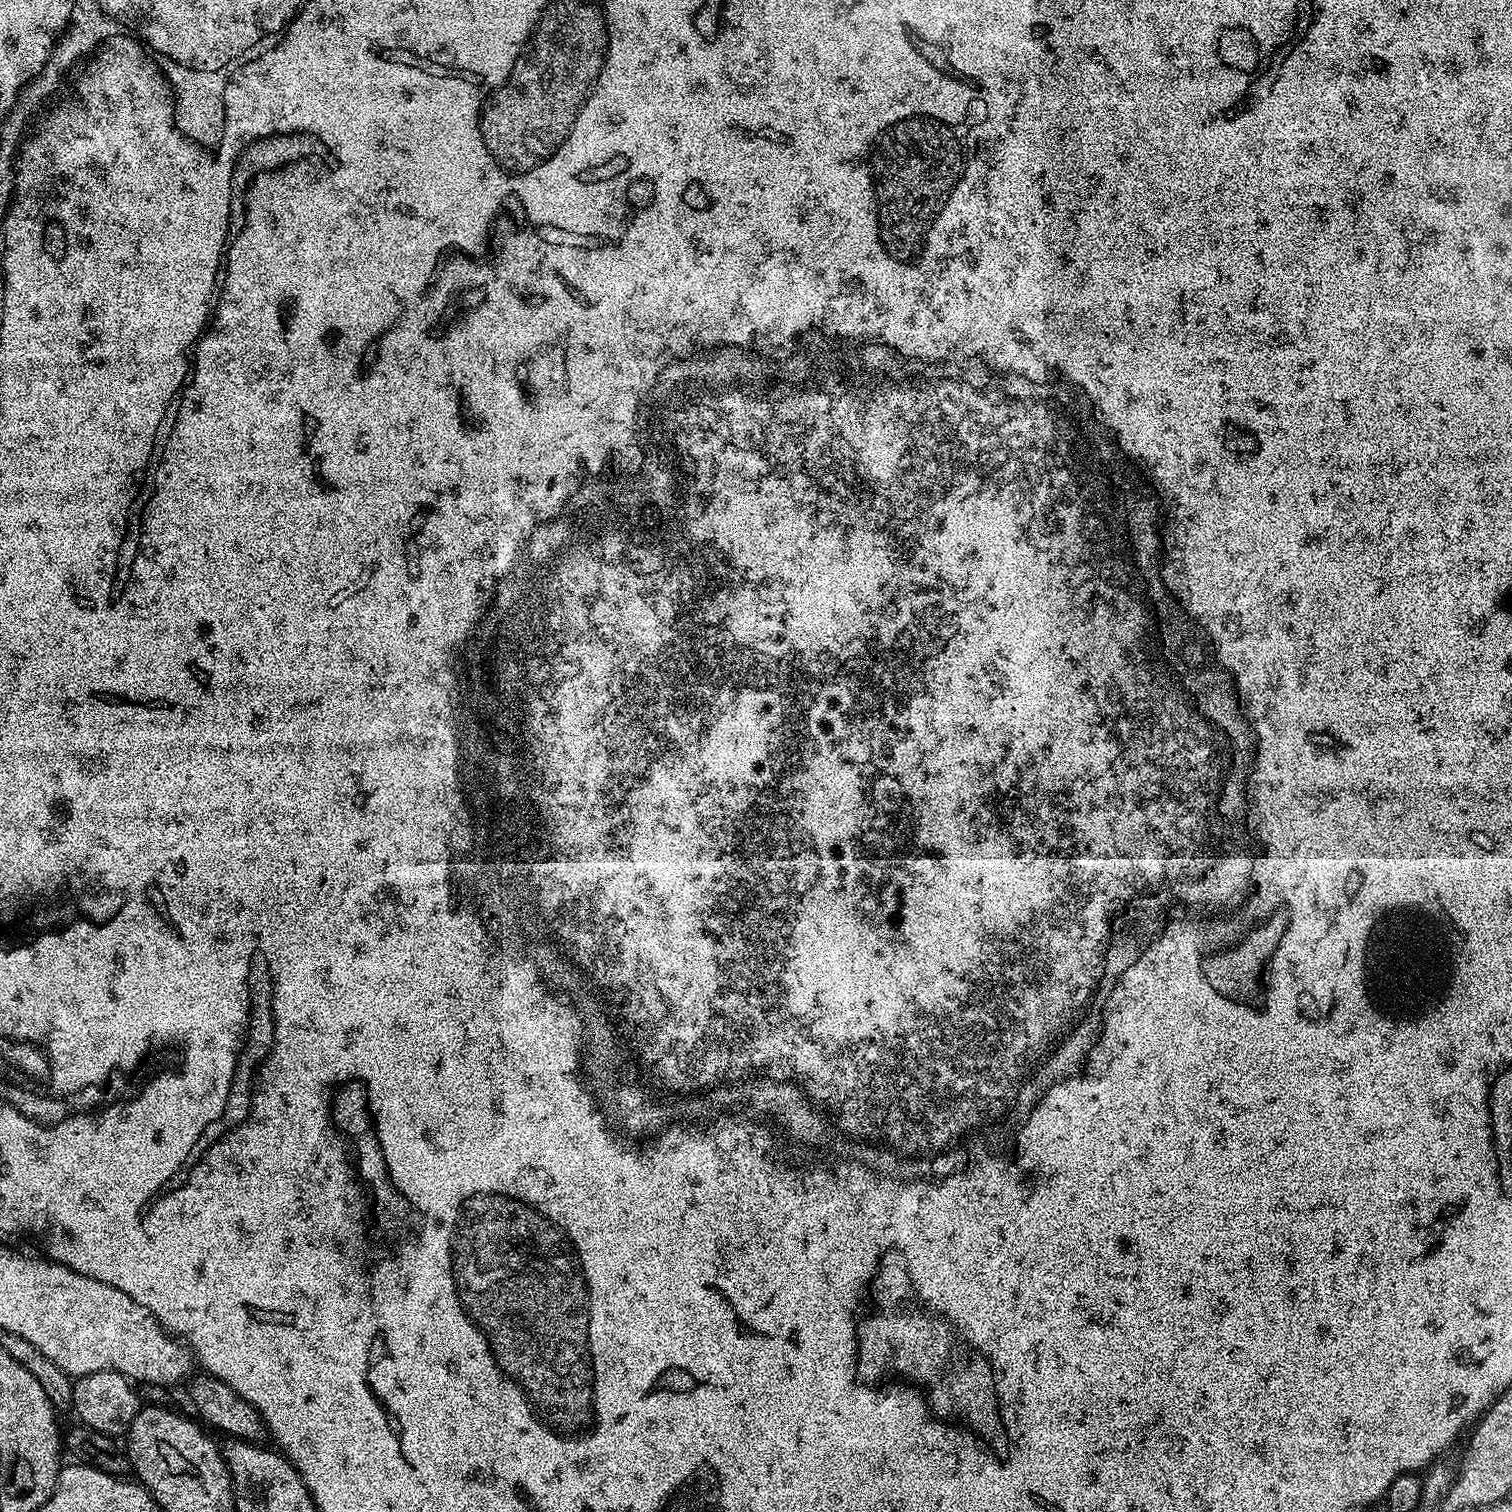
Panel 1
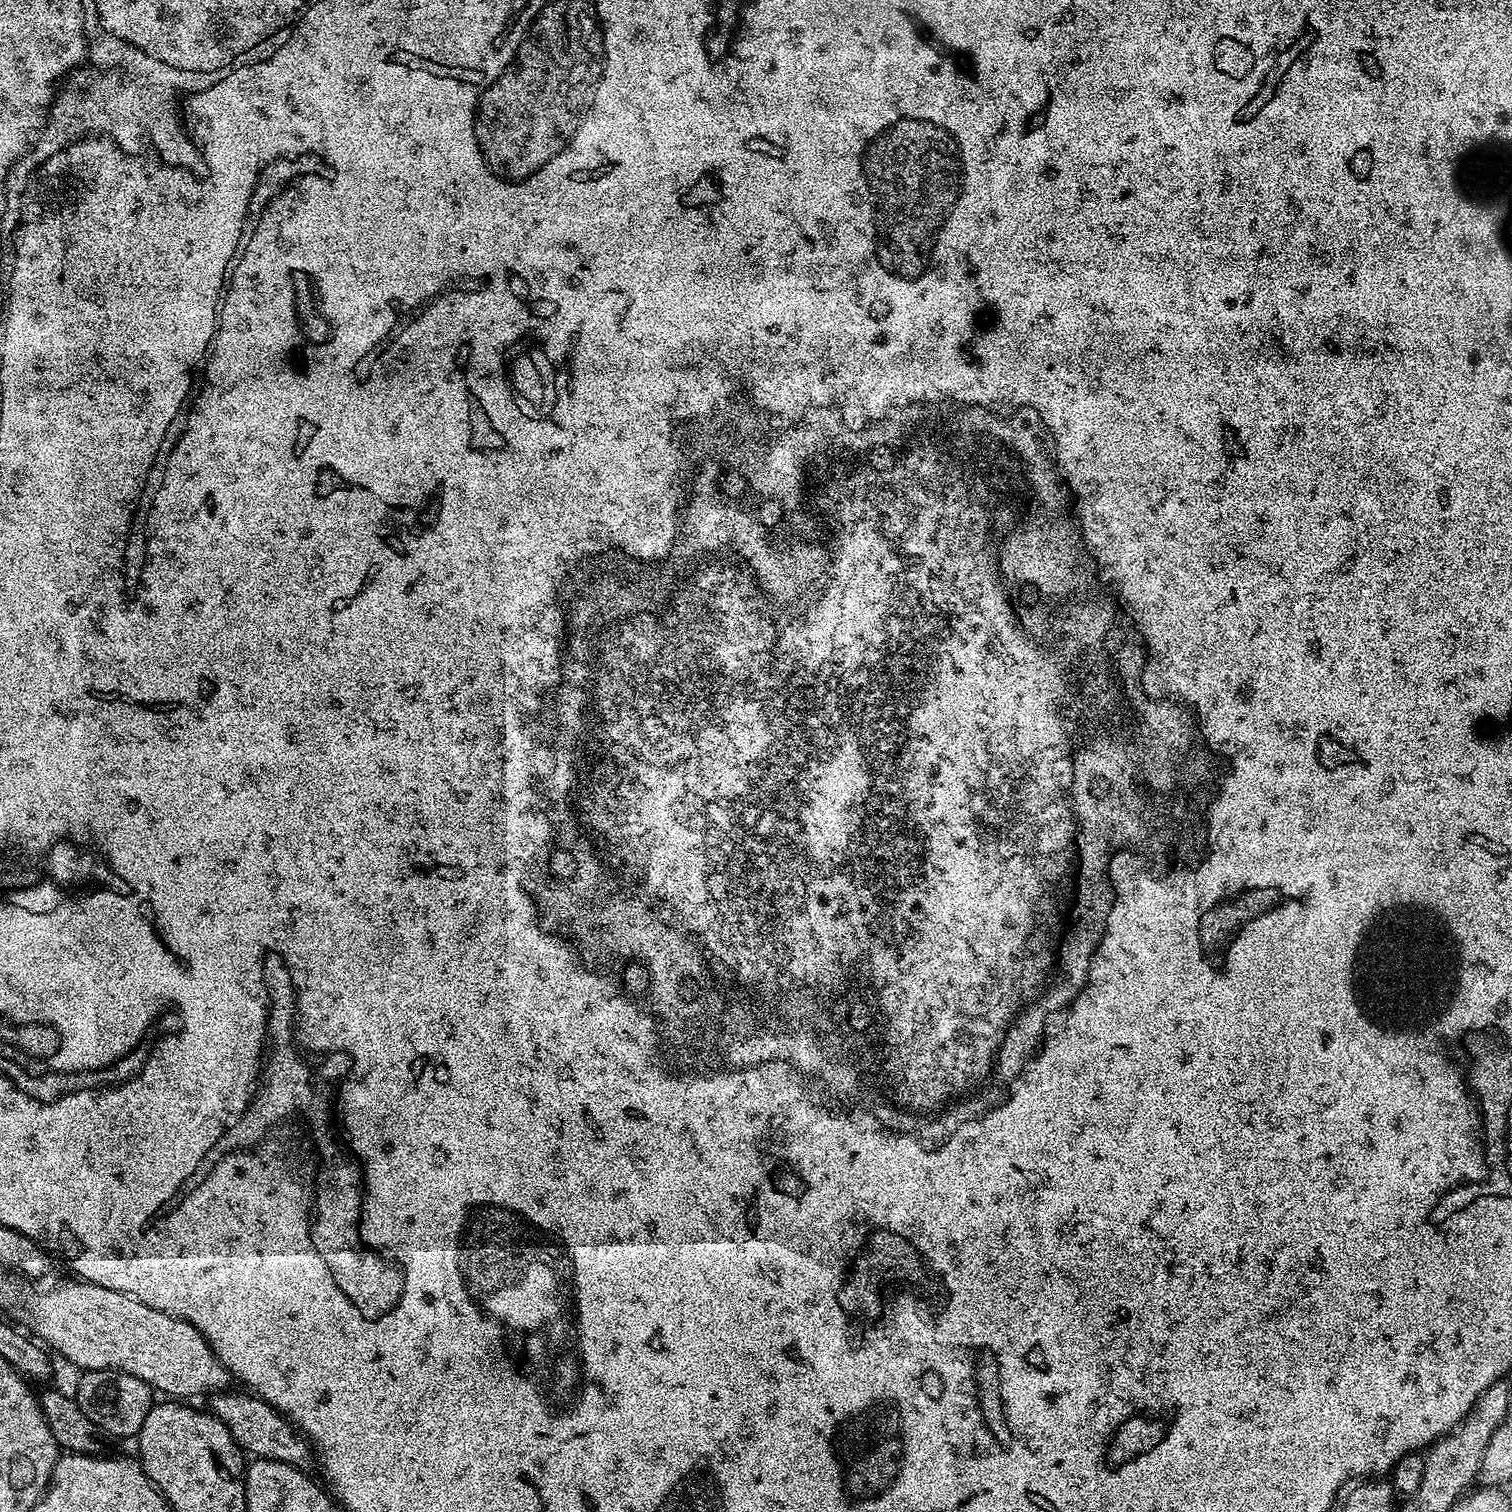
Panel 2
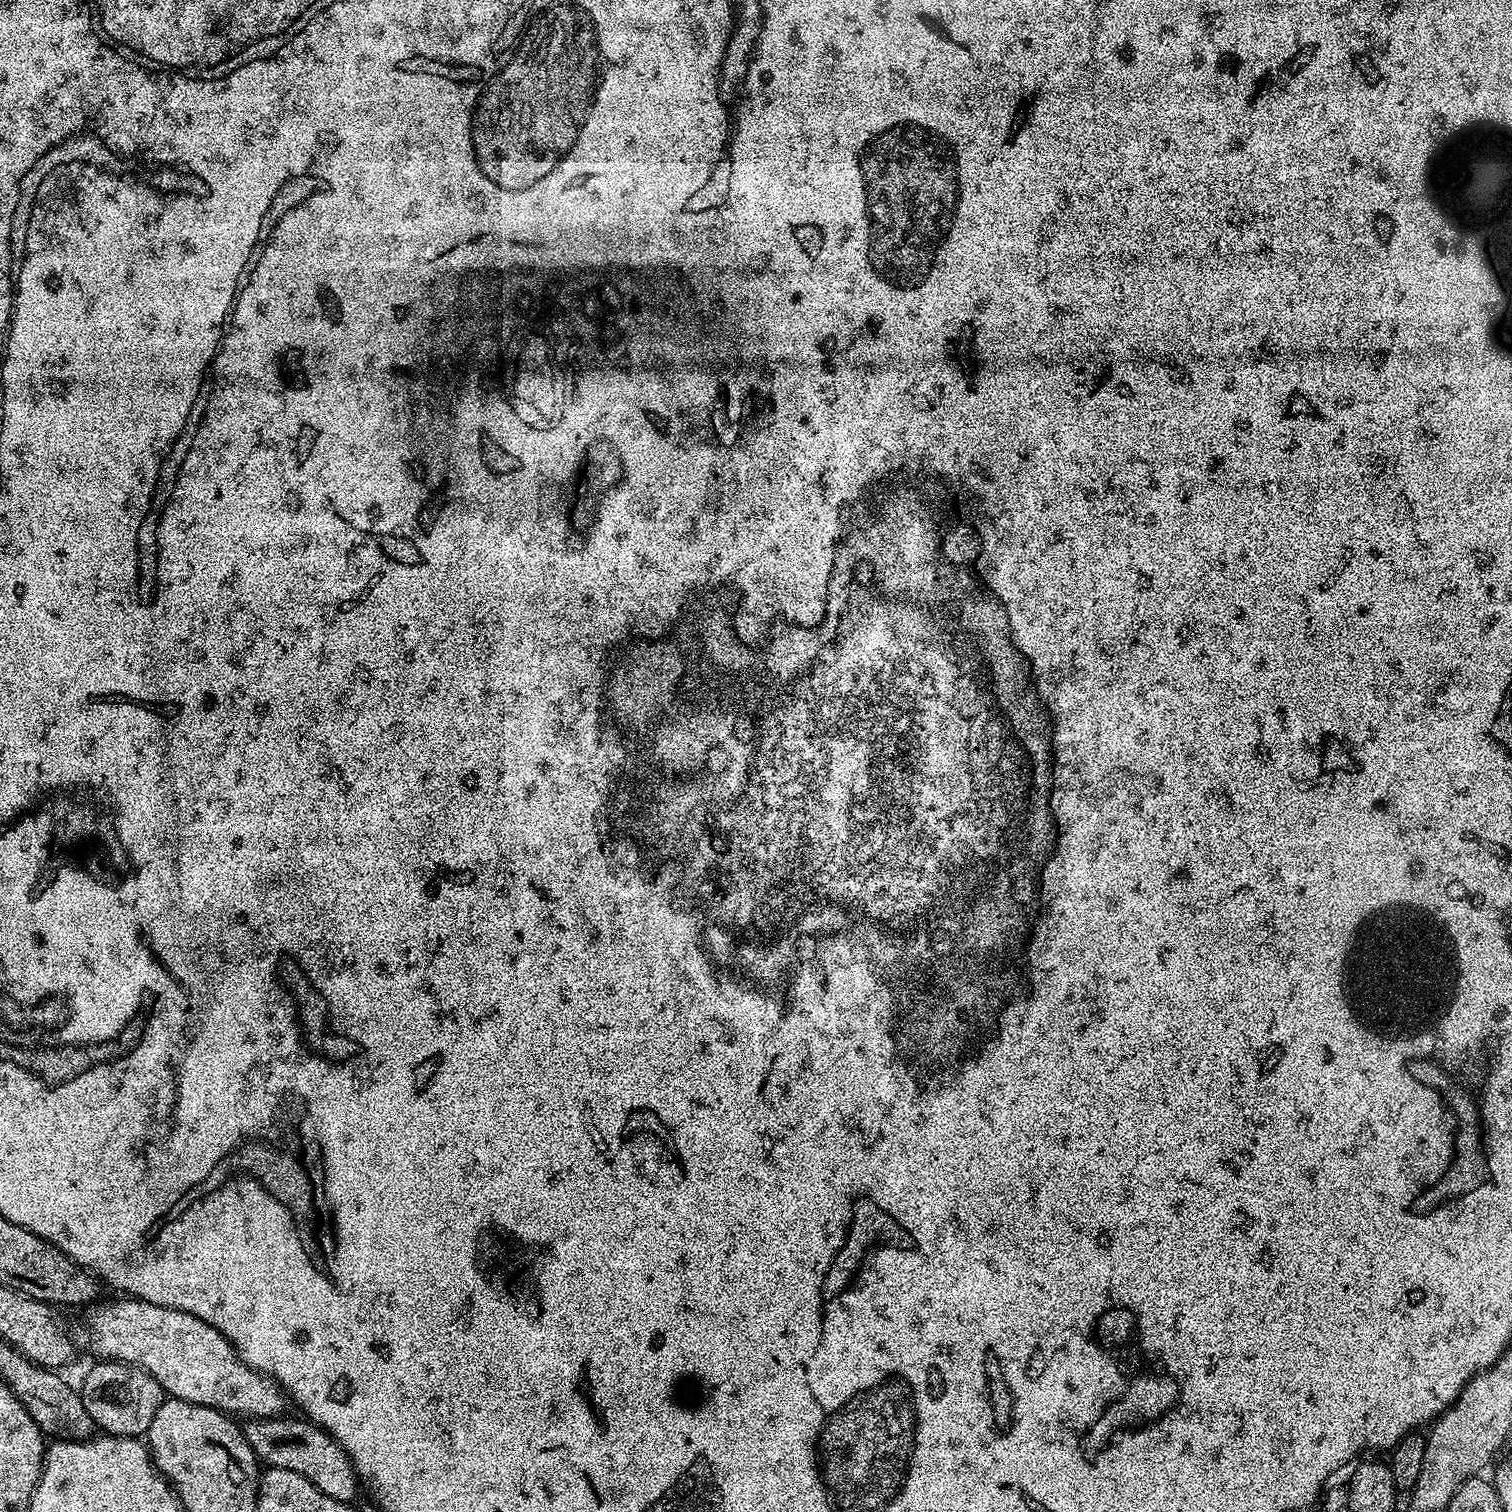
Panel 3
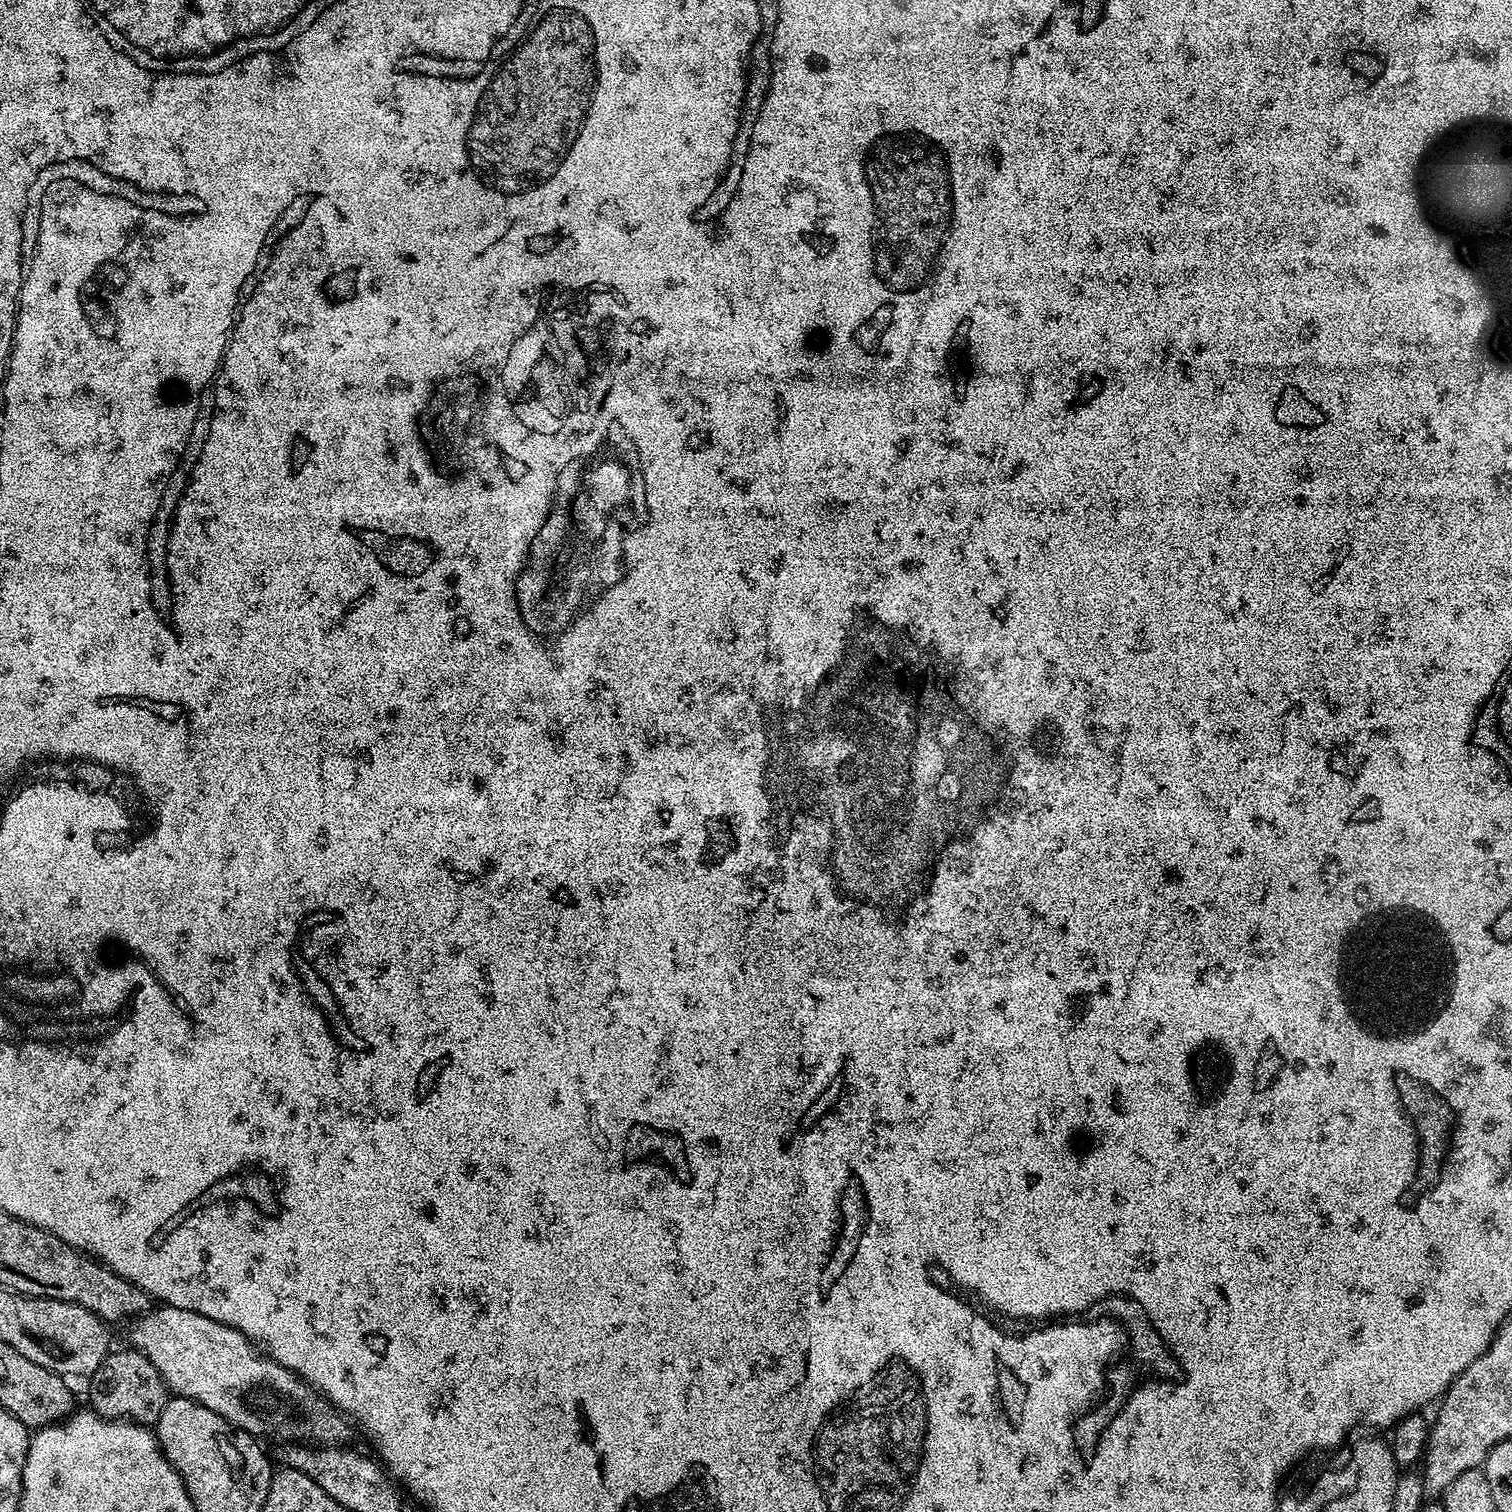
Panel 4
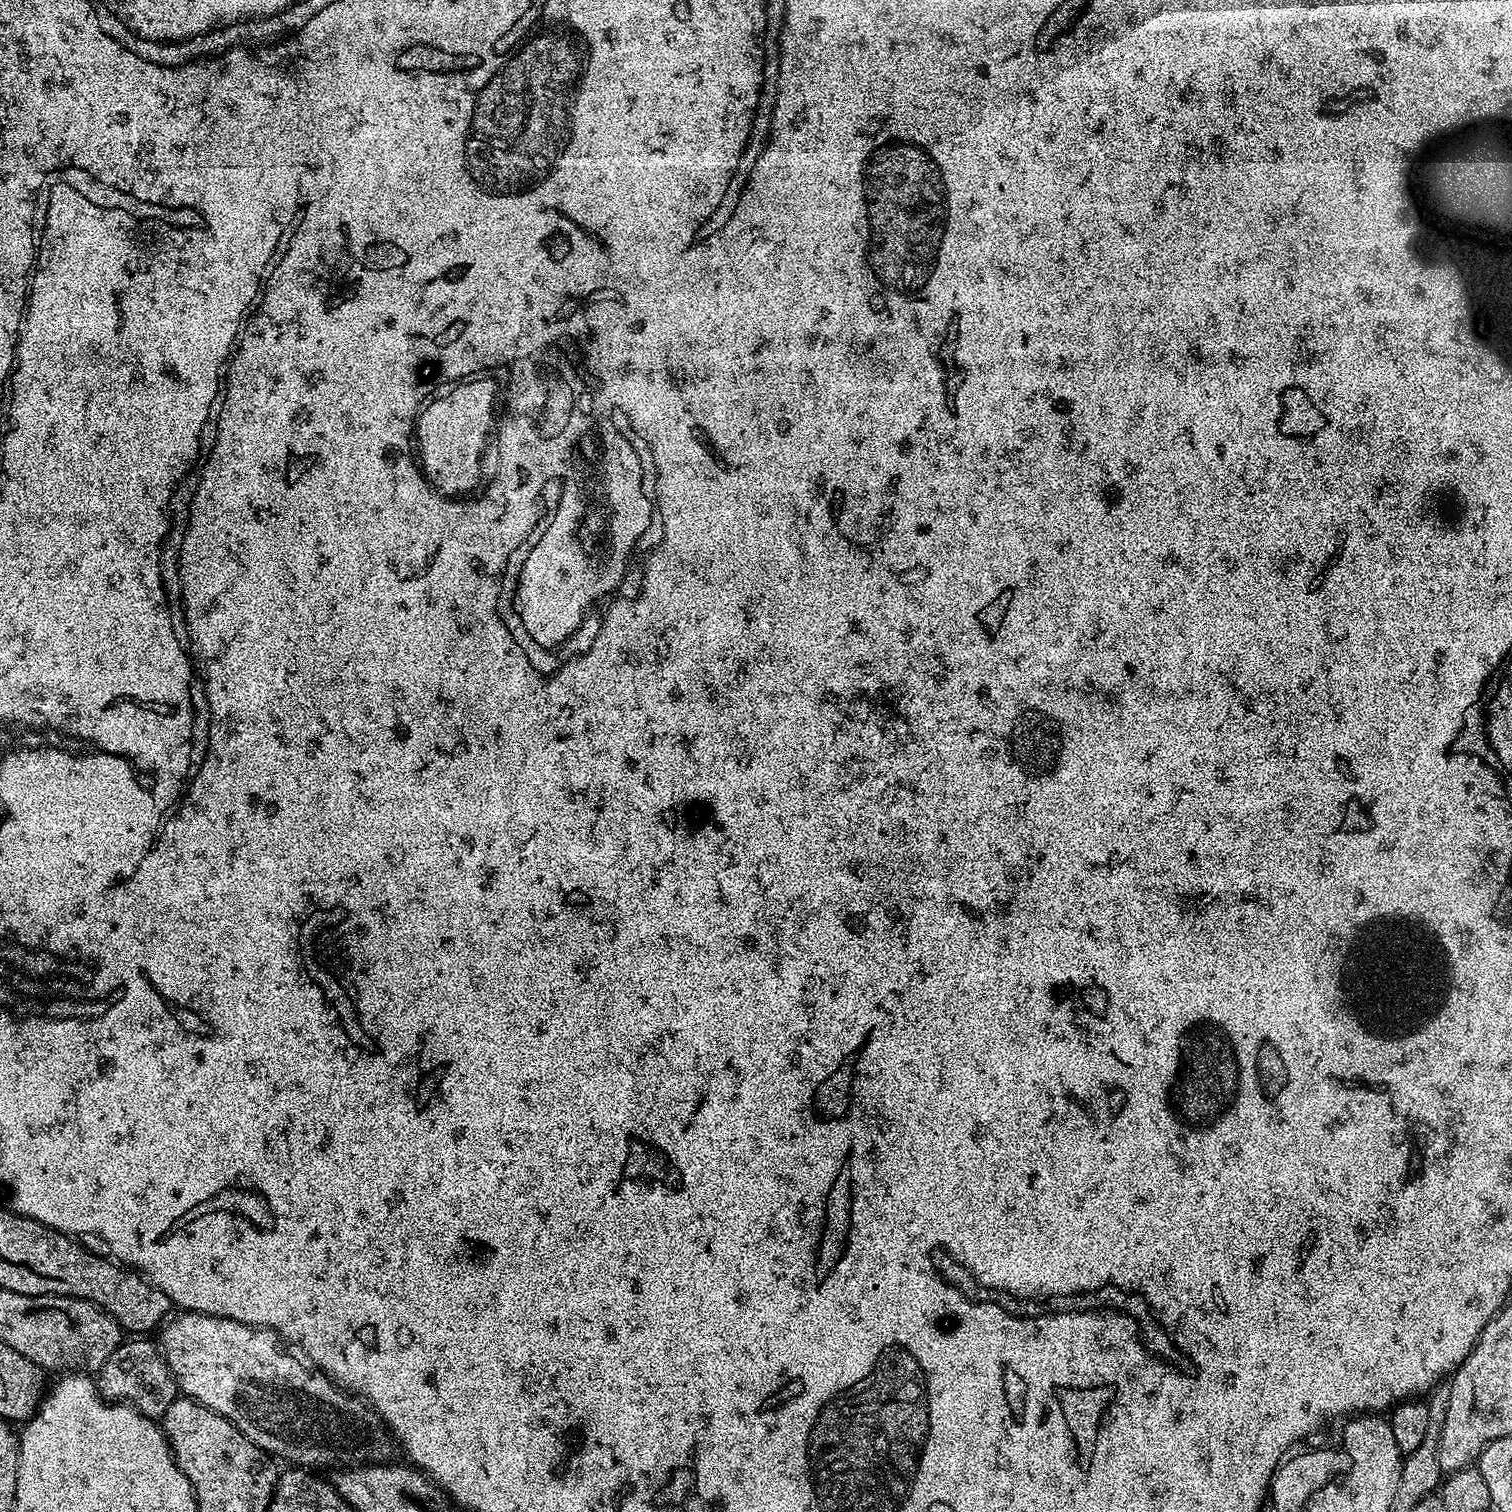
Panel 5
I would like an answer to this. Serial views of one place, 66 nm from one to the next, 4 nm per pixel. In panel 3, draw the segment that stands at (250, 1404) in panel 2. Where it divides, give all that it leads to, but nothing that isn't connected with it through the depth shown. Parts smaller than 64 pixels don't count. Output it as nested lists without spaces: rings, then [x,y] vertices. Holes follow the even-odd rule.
[[[287,1415],[270,1416],[264,1419],[249,1419],[243,1425],[244,1437],[250,1442],[256,1459],[261,1465],[278,1470],[294,1470],[302,1474],[306,1482],[314,1482],[322,1494],[345,1502],[355,1501],[358,1477],[346,1450],[333,1440],[323,1428],[316,1427],[307,1419],[287,1420]]]

